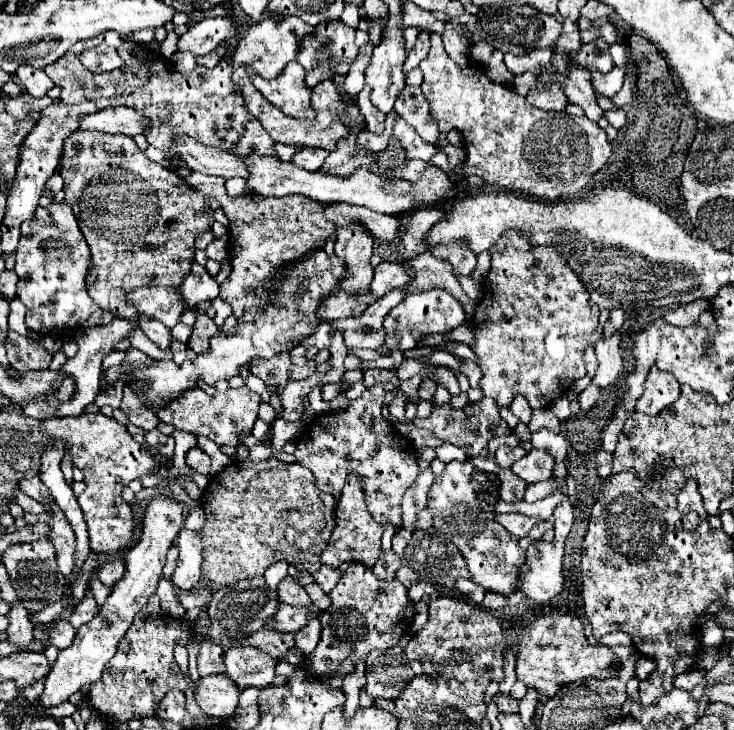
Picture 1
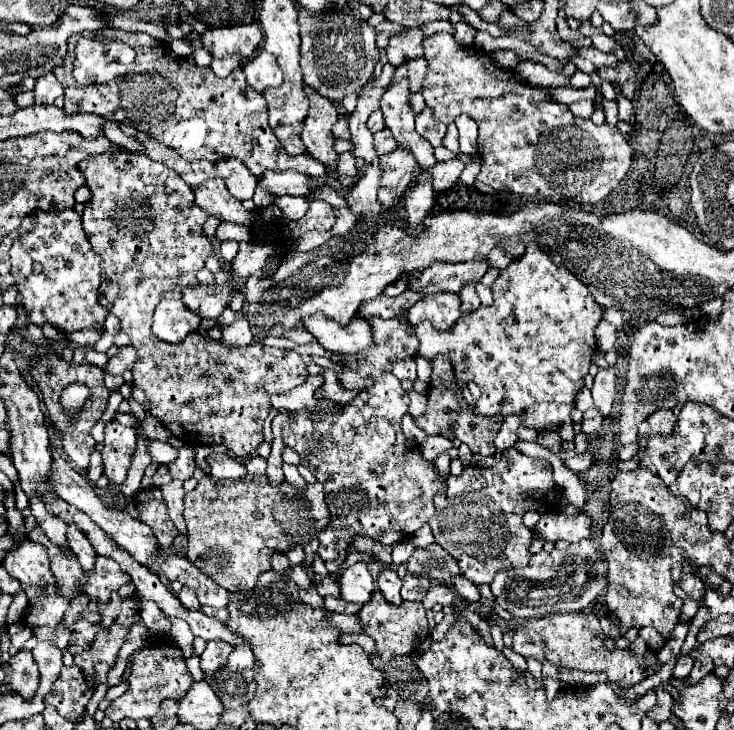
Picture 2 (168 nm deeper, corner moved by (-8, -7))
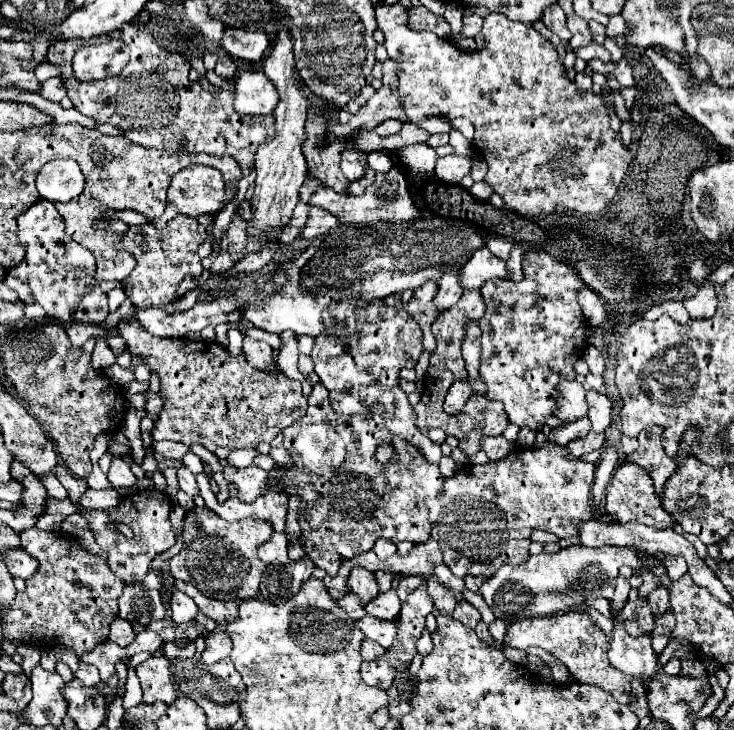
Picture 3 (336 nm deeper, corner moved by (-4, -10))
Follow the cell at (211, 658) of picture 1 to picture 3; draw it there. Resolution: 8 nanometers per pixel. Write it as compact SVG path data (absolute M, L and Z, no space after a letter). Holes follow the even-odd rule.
M215 628L213 632L207 634L205 640L205 650L201 652L201 662L203 664L215 664L223 658L227 658L231 652L231 640L225 632L221 632L219 628Z

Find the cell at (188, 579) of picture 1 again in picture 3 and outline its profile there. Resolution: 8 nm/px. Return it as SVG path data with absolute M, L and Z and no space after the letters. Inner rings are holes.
M179 590L173 592L173 596L169 600L169 606L171 606L171 620L177 622L177 624L191 622L199 612L197 604L187 594L183 594Z

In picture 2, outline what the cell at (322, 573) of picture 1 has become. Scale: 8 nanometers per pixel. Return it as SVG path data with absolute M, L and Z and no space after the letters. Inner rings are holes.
M359 561L353 567L345 569L345 573L339 577L341 583L341 597L345 601L357 601L357 603L367 603L377 589L375 579L371 577L367 563Z

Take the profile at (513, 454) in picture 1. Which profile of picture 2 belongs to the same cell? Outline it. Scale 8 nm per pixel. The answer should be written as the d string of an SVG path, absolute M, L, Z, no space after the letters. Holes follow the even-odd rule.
M507 449L493 467L469 465L459 477L449 475L447 491L435 497L435 515L429 525L435 541L459 563L467 579L475 585L491 585L495 573L529 565L533 533L523 525L523 515L533 509L559 509L559 505L551 463Z

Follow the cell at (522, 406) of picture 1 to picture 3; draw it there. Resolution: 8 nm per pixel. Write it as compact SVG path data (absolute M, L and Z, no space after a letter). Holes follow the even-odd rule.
M503 436L497 438L483 438L483 450L489 456L489 460L501 460L503 456L507 456L509 452L515 450L513 442L507 442Z

